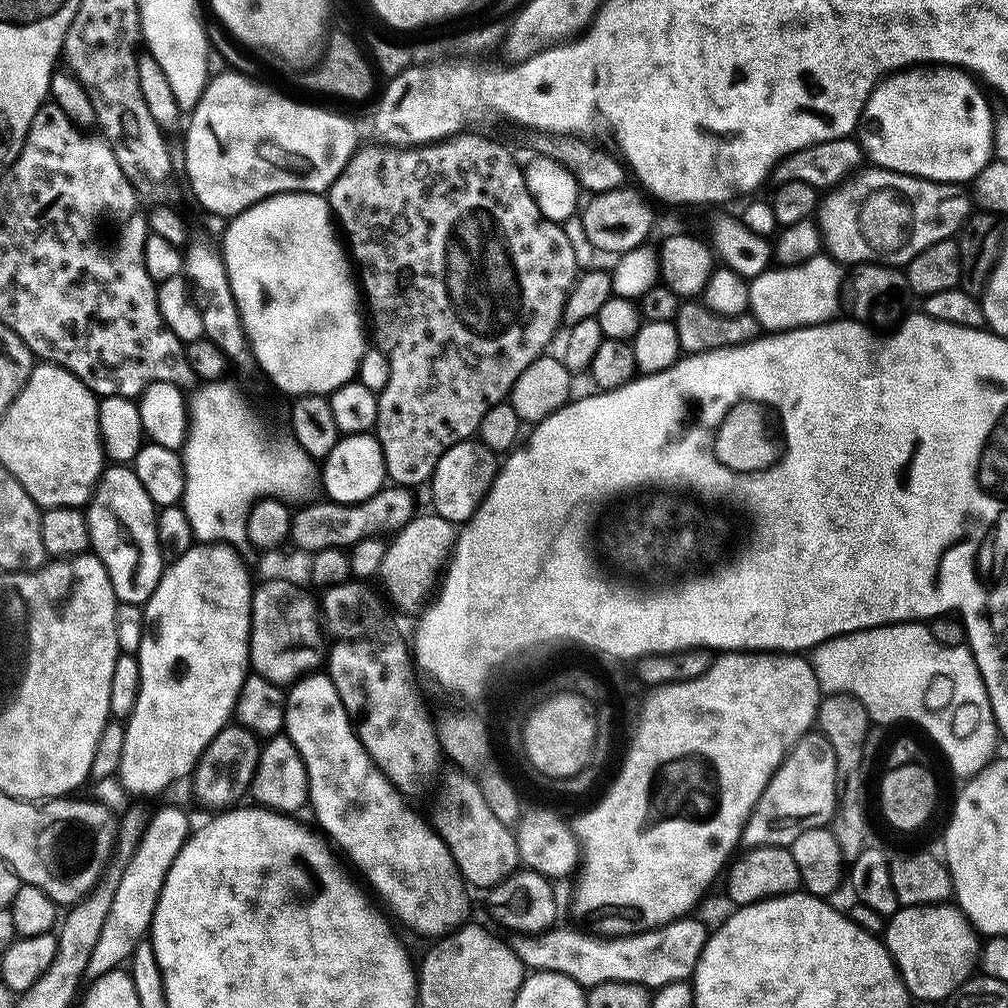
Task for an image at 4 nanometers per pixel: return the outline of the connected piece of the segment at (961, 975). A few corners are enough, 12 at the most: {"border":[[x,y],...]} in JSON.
{"border":[[952,902],[901,907],[882,939],[909,996],[947,1001],[982,936]]}

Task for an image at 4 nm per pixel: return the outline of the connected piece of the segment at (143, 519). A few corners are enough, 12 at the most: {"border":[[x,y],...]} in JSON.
{"border":[[105,467],[86,505],[117,601],[143,606],[166,564],[135,472]]}

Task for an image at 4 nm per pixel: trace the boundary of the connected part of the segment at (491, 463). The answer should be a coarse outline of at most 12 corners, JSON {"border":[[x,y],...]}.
{"border":[[460,440],[430,472],[435,515],[471,520],[492,488],[497,453]]}

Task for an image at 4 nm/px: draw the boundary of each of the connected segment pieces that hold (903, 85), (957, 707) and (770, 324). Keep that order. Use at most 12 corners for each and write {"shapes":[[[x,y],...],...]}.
{"shapes":[[[956,66],[885,76],[860,115],[877,168],[975,181],[994,112]],[[924,622],[811,649],[821,693],[921,724],[953,774],[997,755],[971,651]],[[821,254],[751,277],[761,329],[828,324],[845,273]]]}

